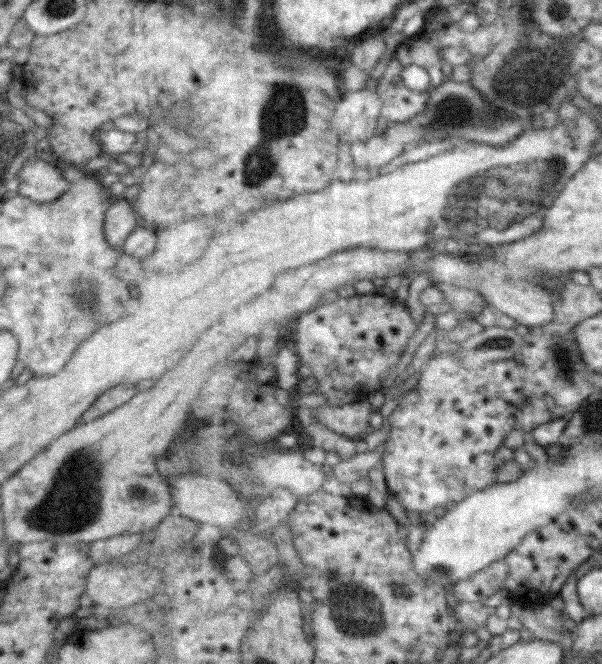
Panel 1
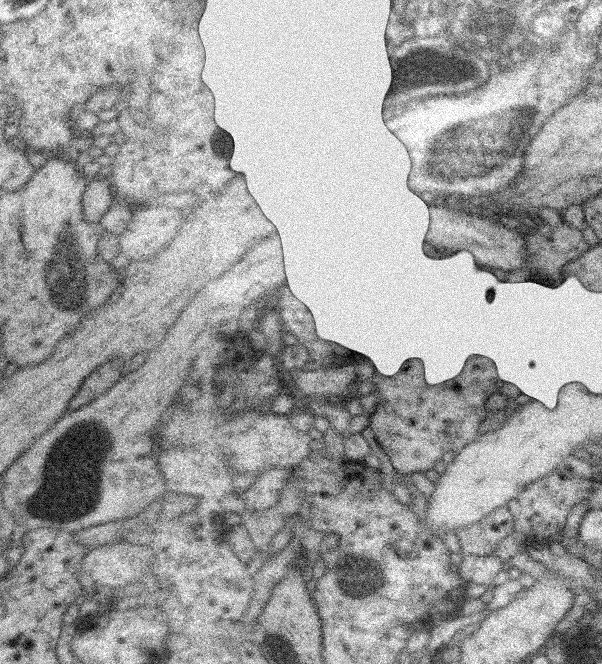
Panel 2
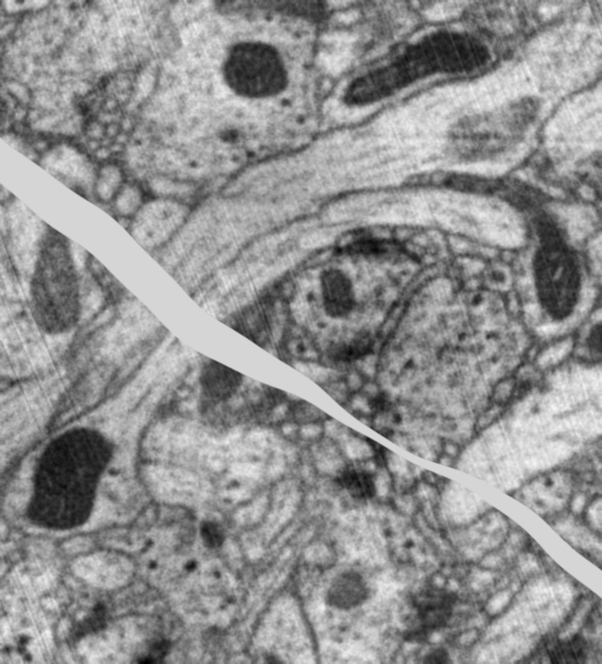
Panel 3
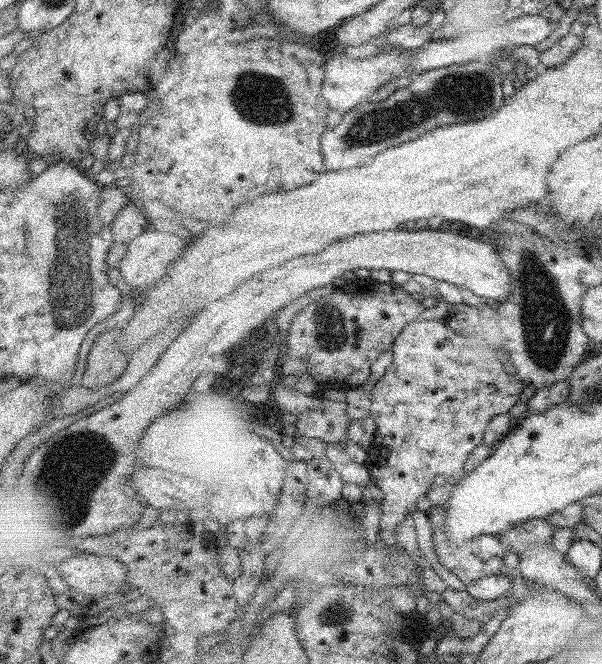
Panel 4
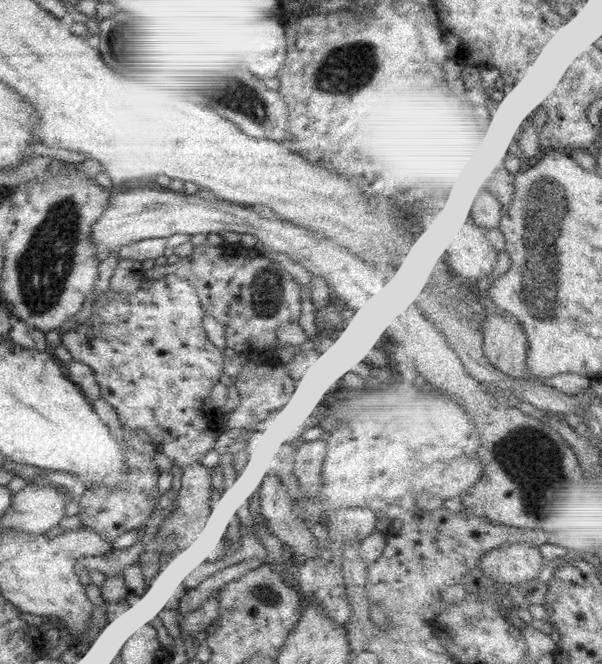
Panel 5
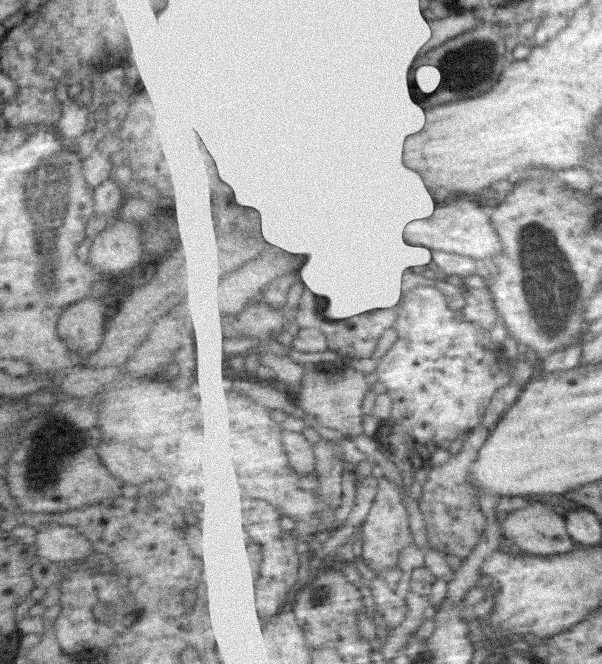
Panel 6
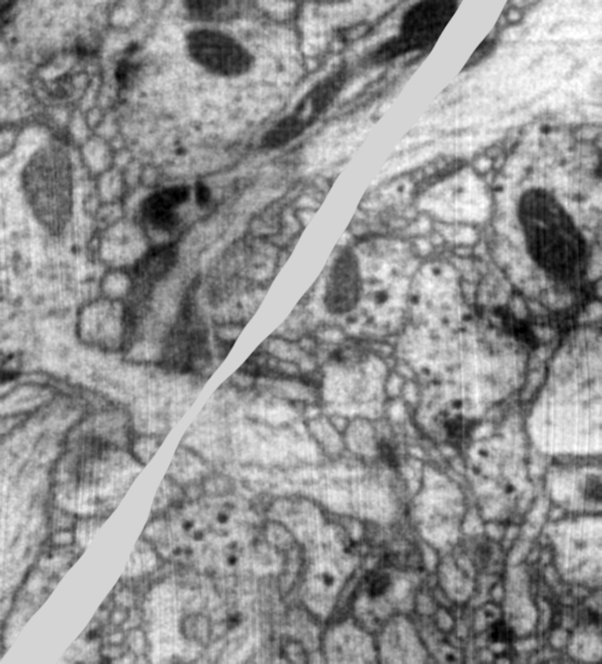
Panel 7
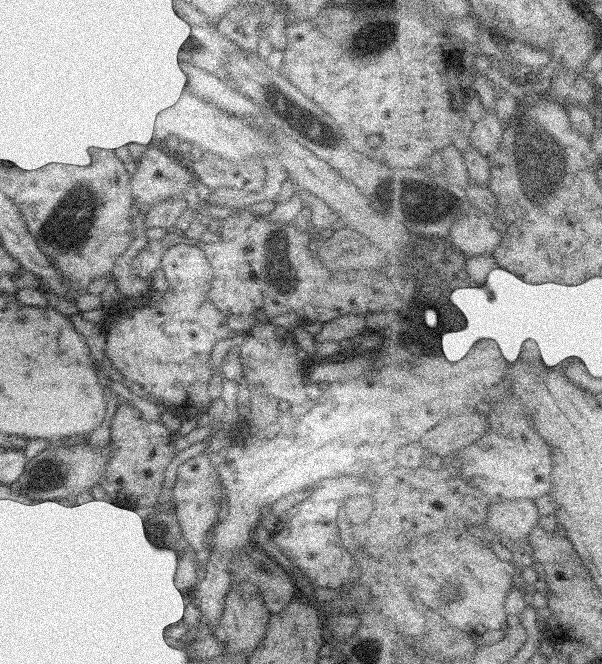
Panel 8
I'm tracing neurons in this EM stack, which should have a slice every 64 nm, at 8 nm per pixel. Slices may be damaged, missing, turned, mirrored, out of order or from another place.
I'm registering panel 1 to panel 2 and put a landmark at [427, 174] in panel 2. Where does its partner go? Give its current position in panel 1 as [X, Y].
[454, 218]

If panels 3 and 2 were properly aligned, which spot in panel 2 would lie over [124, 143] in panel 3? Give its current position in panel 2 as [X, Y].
[117, 154]

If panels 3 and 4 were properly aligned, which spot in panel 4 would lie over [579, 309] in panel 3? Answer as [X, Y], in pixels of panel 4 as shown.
[567, 364]

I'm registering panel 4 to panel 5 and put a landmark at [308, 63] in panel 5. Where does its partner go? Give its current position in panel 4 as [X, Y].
[300, 93]

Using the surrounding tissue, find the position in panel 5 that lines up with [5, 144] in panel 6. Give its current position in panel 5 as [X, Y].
[592, 160]

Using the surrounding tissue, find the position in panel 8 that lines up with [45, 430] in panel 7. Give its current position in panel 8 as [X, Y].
[563, 409]

